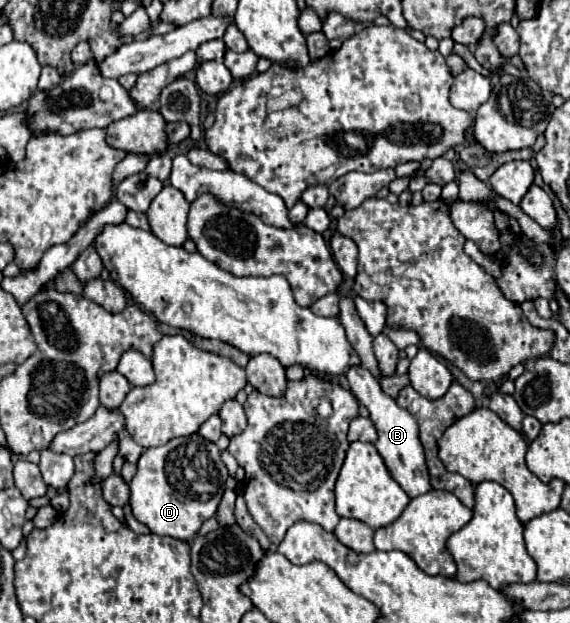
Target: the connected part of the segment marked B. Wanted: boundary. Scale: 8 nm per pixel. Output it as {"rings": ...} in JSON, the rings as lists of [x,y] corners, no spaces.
{"rings":[[[351,367],[345,377],[349,381],[351,393],[357,397],[359,403],[363,403],[369,409],[369,417],[371,417],[375,429],[377,429],[375,447],[377,447],[379,455],[383,457],[383,461],[385,461],[391,477],[401,485],[401,489],[409,497],[417,497],[417,495],[423,495],[423,493],[431,491],[423,445],[419,443],[419,425],[417,425],[415,417],[407,409],[399,407],[393,397],[385,395],[383,389],[381,389],[381,385],[379,385],[379,379],[373,377],[367,369]]]}

